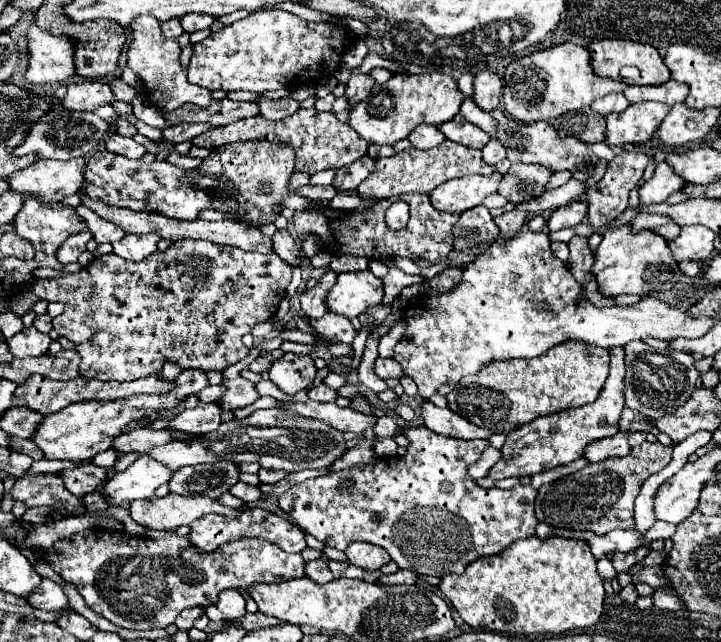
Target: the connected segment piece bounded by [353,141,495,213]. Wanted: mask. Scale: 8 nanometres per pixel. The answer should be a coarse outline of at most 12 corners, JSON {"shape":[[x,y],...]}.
{"shape":[[453,141],[377,159],[357,187],[363,213],[401,193],[491,175],[481,149]]}

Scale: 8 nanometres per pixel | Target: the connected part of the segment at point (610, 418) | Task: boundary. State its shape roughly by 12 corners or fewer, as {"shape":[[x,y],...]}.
{"shape":[[625,353],[597,401],[509,433],[487,477],[535,475],[619,431]]}

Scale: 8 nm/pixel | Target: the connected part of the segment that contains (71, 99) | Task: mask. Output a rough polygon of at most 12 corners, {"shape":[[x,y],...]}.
{"shape":[[71,83],[61,105],[73,111],[95,111],[111,105],[107,83]]}

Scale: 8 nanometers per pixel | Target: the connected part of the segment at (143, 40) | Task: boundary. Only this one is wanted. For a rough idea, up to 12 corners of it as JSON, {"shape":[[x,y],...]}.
{"shape":[[155,17],[131,23],[129,67],[161,113],[211,93],[187,81]]}

